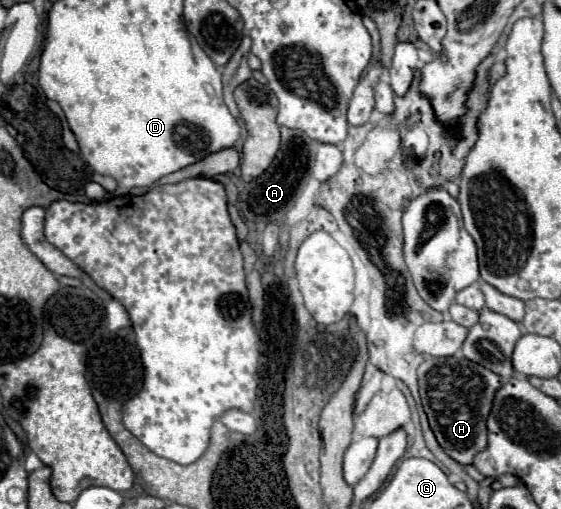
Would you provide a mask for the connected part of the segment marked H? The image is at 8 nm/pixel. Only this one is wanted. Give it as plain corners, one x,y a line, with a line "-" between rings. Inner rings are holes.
427,357
419,365
417,375
423,409
437,441
451,459
471,463
473,457
487,445
485,421
491,411
493,395
503,385
503,379
465,357

